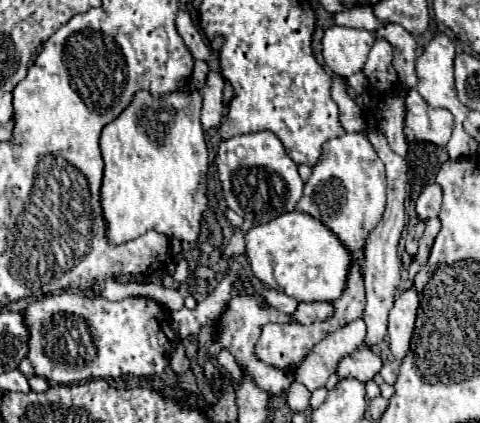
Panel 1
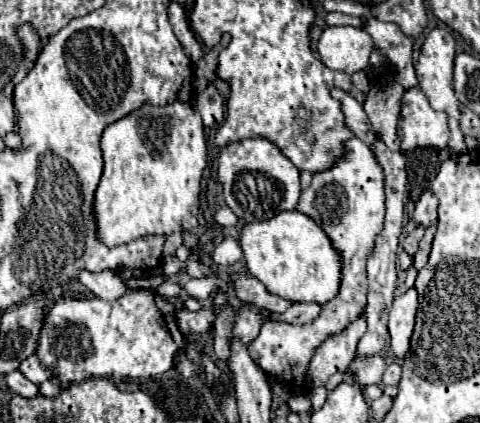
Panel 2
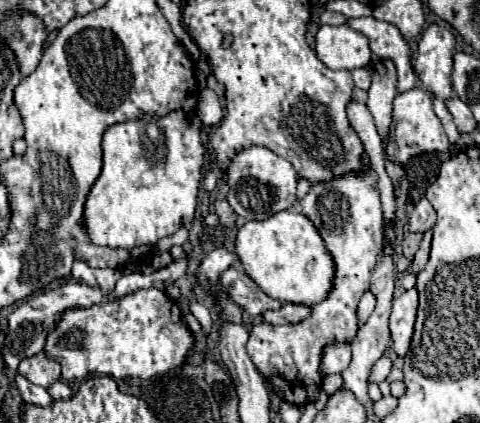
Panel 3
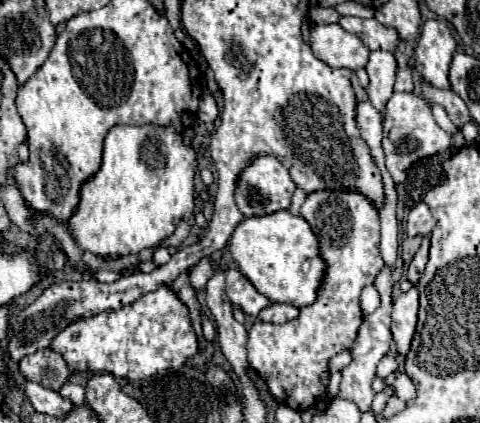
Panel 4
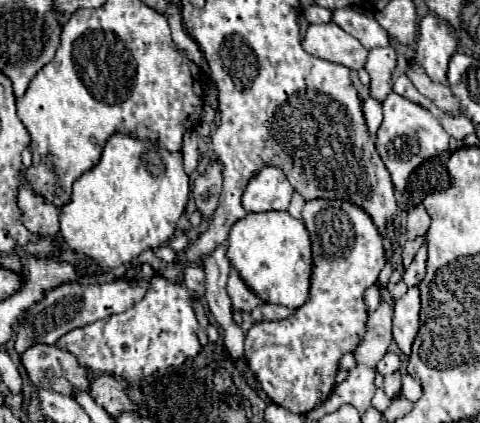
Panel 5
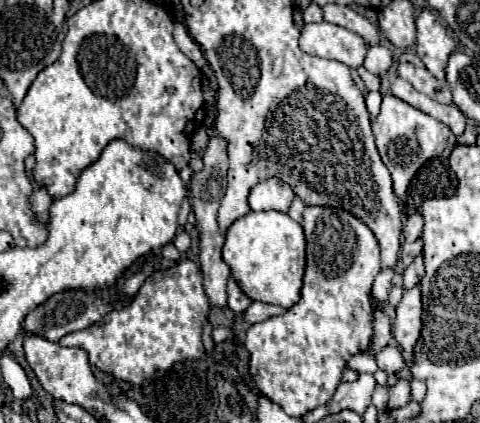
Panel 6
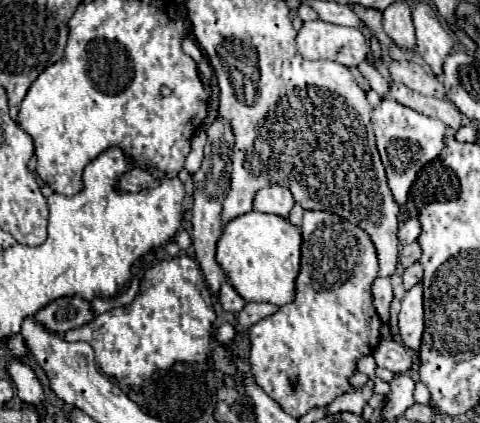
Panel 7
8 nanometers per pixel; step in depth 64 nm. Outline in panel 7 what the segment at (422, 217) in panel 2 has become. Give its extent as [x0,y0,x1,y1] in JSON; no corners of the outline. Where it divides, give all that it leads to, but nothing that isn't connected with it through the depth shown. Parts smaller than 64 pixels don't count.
[398,218,420,244]

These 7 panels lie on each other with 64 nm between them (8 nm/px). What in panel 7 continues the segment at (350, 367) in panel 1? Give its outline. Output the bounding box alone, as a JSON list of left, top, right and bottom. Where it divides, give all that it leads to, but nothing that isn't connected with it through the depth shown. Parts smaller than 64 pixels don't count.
[374,340,412,374]

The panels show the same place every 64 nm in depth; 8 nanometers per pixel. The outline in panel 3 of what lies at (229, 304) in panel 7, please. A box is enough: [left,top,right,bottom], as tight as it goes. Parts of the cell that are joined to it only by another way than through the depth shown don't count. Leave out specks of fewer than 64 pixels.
[220,266,282,316]

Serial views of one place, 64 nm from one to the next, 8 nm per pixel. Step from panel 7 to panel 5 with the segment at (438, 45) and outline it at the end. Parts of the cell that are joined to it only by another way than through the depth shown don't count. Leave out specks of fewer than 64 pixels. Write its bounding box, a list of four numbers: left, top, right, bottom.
[415,14,456,84]

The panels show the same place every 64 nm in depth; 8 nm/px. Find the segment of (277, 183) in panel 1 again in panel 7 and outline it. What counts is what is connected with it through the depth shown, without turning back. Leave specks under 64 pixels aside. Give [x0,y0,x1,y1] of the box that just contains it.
[254,186,294,218]

